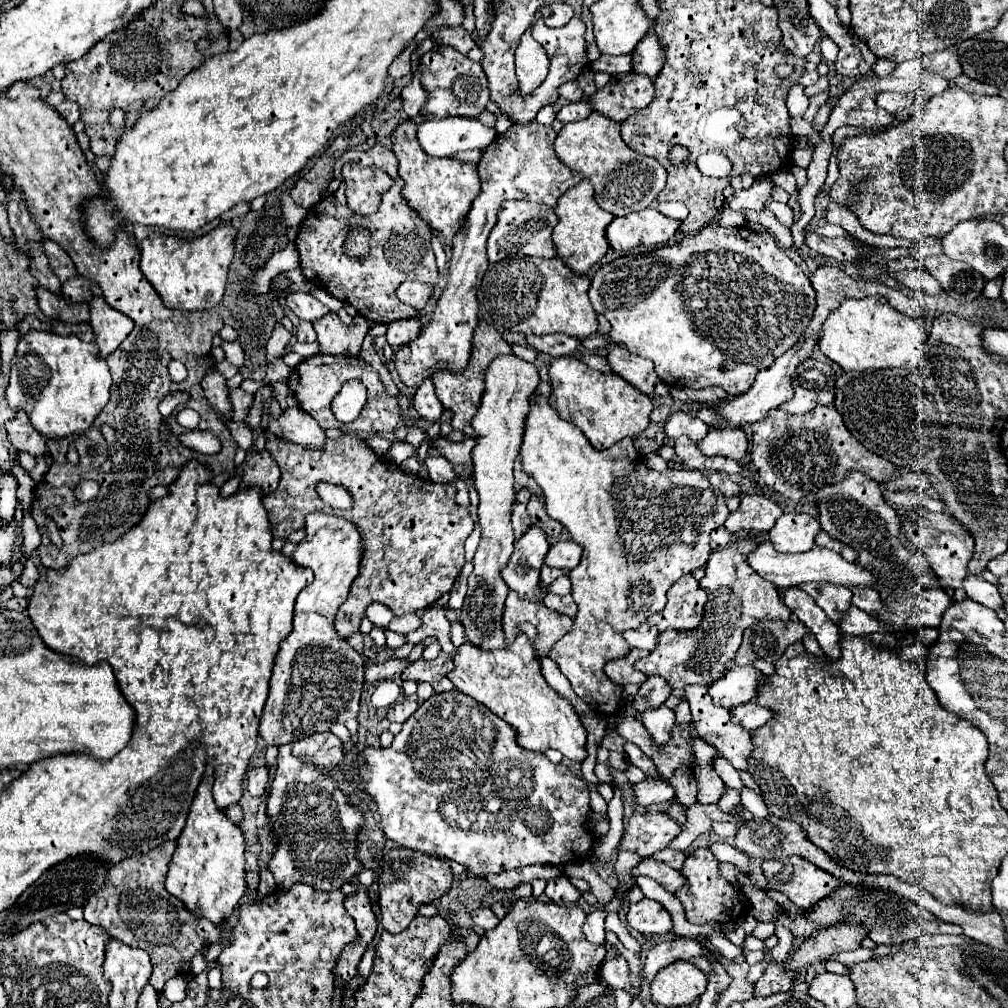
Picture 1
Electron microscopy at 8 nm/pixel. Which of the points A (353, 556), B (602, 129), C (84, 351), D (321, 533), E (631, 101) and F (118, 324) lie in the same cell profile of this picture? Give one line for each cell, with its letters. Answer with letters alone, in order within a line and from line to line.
A D
B
C
E
F

